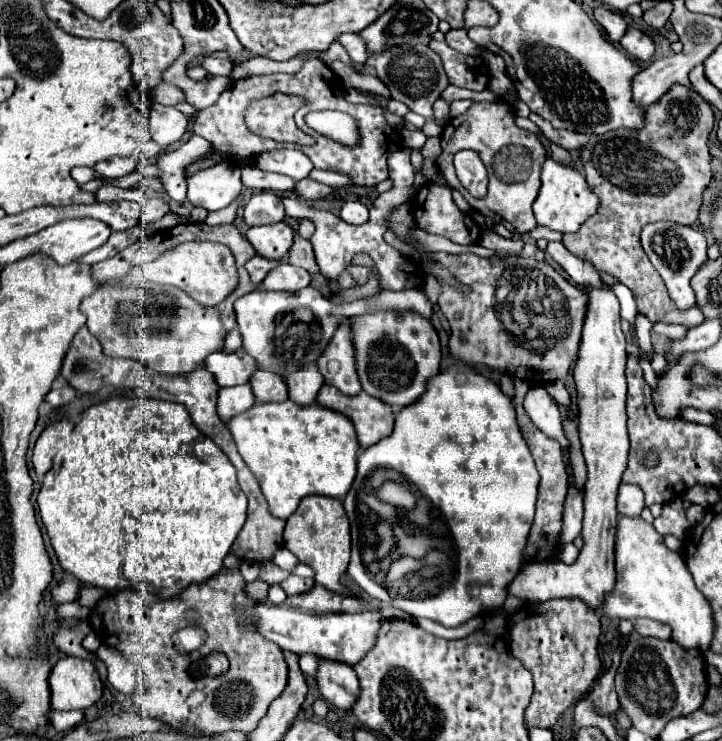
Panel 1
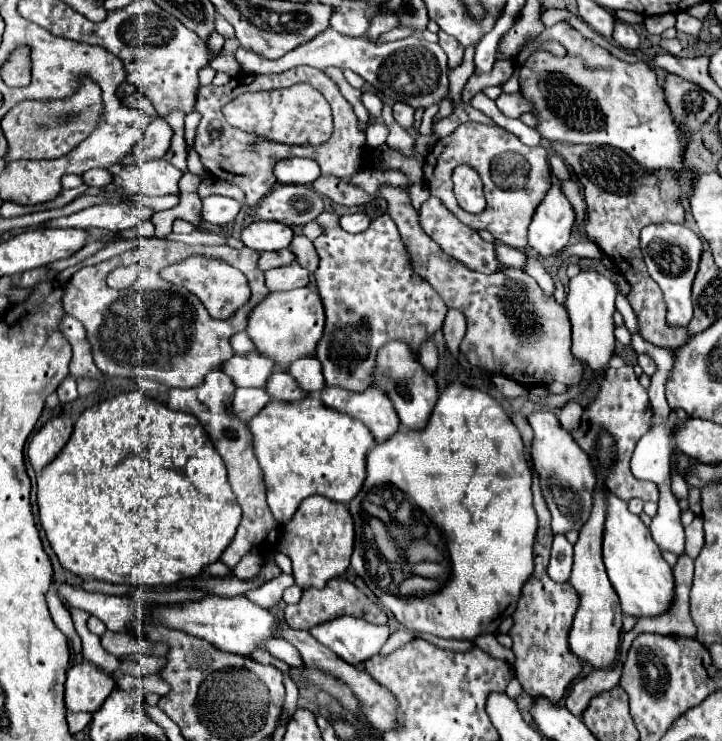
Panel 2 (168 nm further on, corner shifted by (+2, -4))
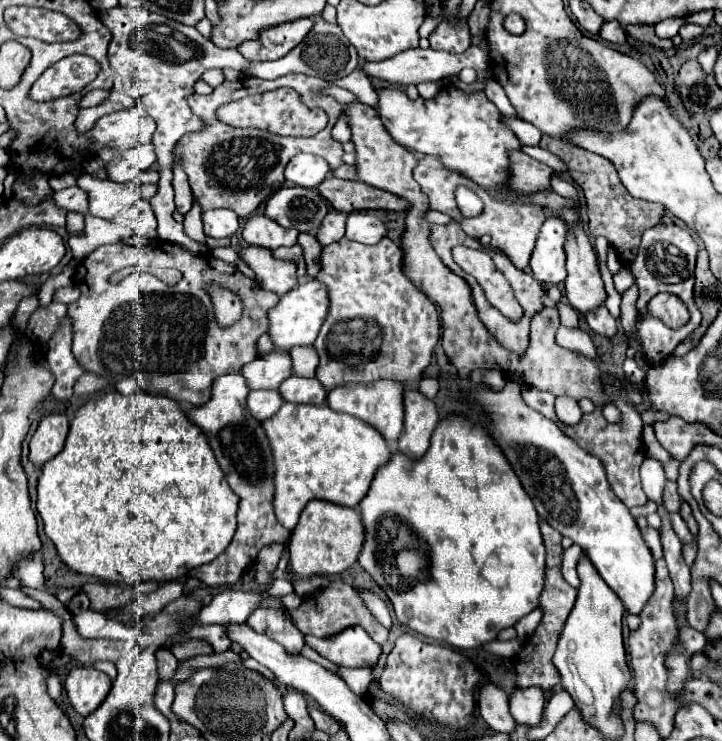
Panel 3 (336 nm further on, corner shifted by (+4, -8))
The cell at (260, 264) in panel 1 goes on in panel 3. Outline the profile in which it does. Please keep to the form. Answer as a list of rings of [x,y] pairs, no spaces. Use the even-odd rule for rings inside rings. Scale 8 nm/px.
[[[293,245],[293,247],[281,247],[273,251],[275,259],[283,259],[283,261],[291,261],[297,265],[297,275],[303,277],[305,275],[305,261],[303,261],[303,251],[301,247]]]

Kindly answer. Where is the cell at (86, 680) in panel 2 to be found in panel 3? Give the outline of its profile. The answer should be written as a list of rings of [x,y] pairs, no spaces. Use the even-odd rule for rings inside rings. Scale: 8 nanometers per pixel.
[[[73,667],[65,679],[65,691],[71,707],[87,717],[111,691],[111,679],[93,667]]]

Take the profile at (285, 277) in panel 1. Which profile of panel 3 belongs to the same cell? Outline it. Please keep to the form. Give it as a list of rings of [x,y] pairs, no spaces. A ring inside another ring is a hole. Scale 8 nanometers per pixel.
[[[245,247],[243,259],[249,263],[249,267],[255,271],[257,281],[267,291],[285,295],[297,285],[297,267],[293,267],[289,261],[273,259],[271,251],[265,251],[263,247]]]

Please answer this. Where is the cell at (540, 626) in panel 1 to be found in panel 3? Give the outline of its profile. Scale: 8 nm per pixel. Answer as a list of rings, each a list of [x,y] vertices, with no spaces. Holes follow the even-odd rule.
[[[539,519],[539,527],[541,527],[541,535],[543,535],[545,551],[547,551],[545,585],[539,595],[539,607],[543,611],[543,619],[515,659],[515,681],[517,681],[519,689],[539,685],[539,687],[543,687],[543,691],[553,691],[553,687],[557,687],[561,683],[561,675],[557,673],[557,667],[553,665],[553,653],[555,653],[559,635],[563,631],[563,625],[575,605],[577,589],[573,589],[569,583],[565,583],[565,579],[561,575],[561,551],[563,551],[561,535],[549,523],[545,523],[545,519]]]

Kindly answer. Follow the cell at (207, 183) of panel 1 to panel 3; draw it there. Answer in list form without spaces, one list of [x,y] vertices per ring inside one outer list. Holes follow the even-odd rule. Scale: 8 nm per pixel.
[[[211,209],[203,213],[205,235],[229,237],[239,229],[239,217],[231,209]]]

